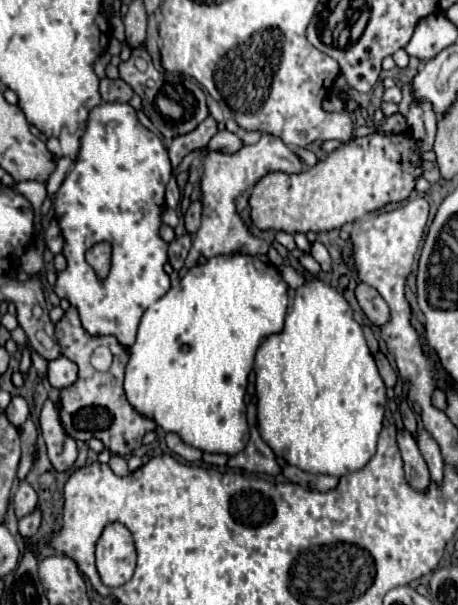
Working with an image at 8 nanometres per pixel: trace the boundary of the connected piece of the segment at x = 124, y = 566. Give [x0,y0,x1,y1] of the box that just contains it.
[96,522,136,588]

